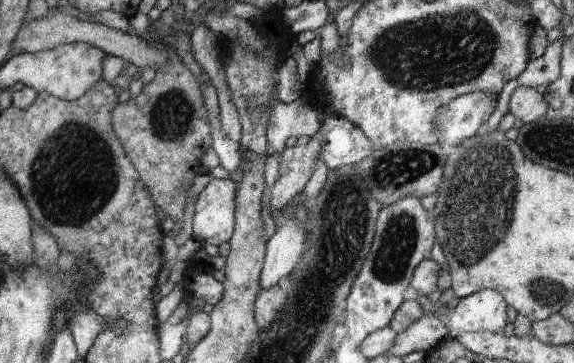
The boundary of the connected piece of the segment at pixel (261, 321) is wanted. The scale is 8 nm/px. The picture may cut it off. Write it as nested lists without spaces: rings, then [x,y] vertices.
[[[274,285],[271,289],[261,289],[258,293],[254,305],[255,323],[259,331],[267,331],[279,315],[283,315],[283,307],[287,303],[286,293],[278,286]]]

